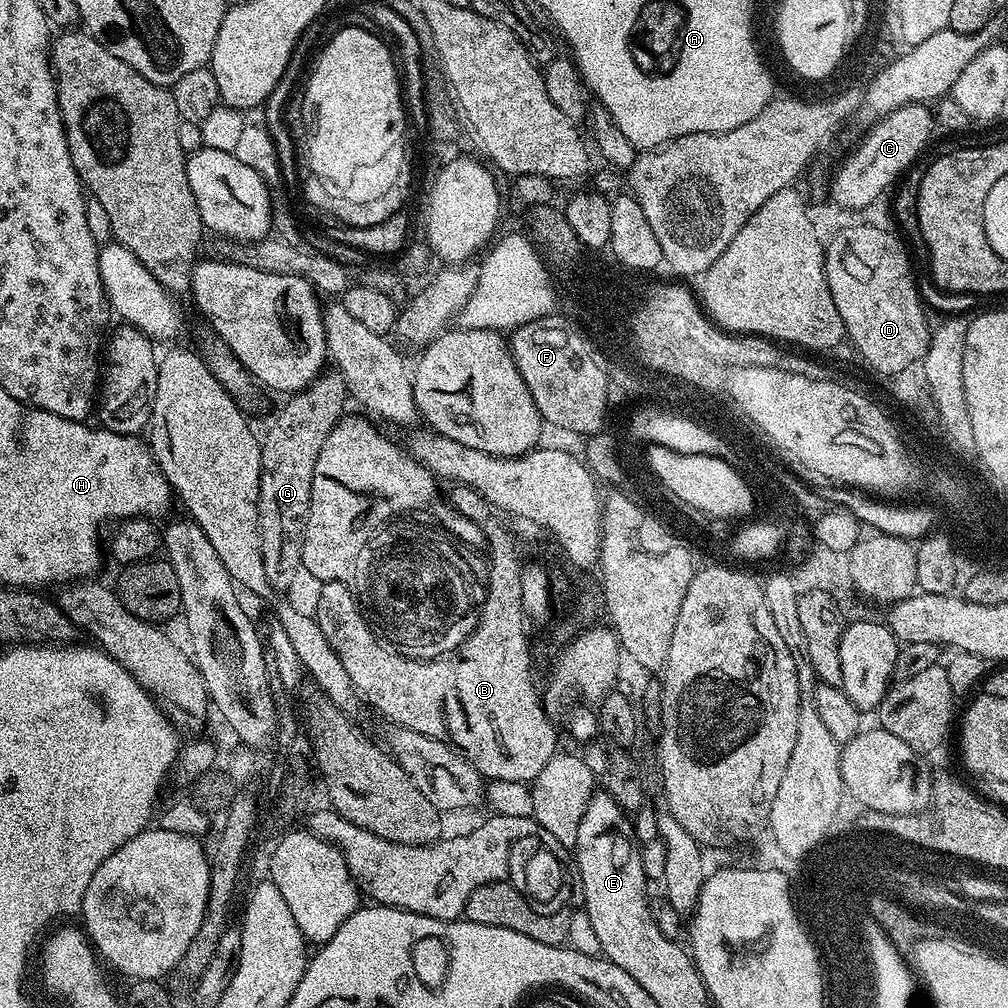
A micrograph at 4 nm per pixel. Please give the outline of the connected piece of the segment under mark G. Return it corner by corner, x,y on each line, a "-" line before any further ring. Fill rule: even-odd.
325,370
316,377
314,383
308,385
303,392
298,392
287,397
288,400
284,404
284,409
276,416
276,421
268,428
268,433
263,434
262,443
260,445
261,450
261,482
258,483
258,524
257,532
261,539
261,554
263,569
266,572
266,582
277,593
284,594
288,587
296,580
296,575
301,575
302,565
300,559
302,558
302,542
304,541
304,523
308,520
308,511
310,510
310,490
312,489
312,483
314,482
314,462
318,462
318,454
322,450
322,446
326,442
326,438
330,434
330,430
339,420
345,415
346,409
344,409
344,403
349,403
350,397
346,382
343,380
343,374
337,370

